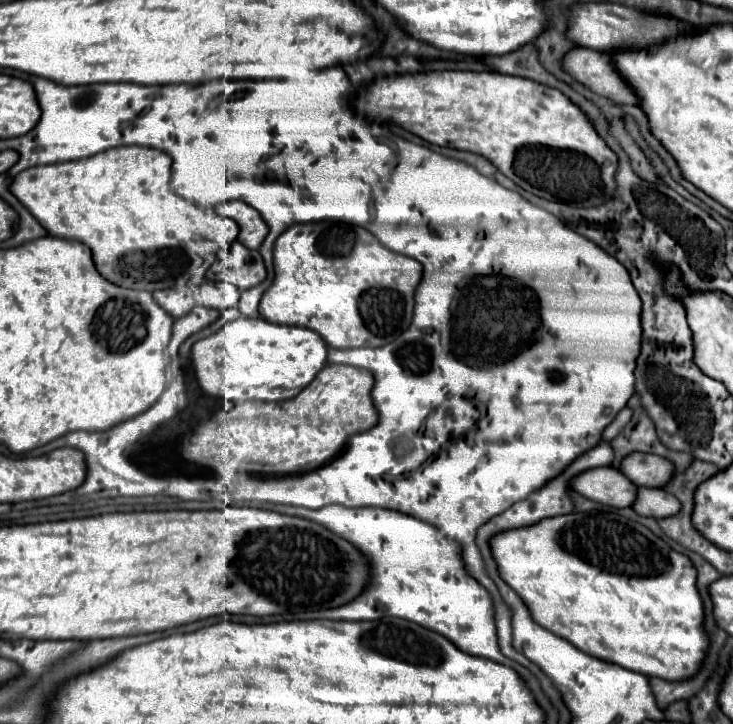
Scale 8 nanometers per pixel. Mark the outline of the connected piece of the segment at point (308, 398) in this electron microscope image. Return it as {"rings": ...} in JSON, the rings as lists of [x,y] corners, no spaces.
{"rings":[[[327,364],[293,400],[243,402],[227,412],[217,412],[185,438],[181,456],[217,474],[245,472],[257,476],[285,476],[317,470],[333,460],[353,434],[365,432],[377,424],[371,388],[373,376],[369,372]]]}

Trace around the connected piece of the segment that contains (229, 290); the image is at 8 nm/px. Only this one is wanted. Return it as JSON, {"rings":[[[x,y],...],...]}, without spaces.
{"rings":[[[205,282],[199,286],[197,304],[207,308],[233,308],[239,302],[239,290],[235,286],[229,286],[227,282]]]}

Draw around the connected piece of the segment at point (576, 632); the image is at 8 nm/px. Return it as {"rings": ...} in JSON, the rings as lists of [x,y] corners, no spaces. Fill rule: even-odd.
{"rings":[[[571,512],[571,514],[561,514],[557,518],[545,518],[541,522],[537,522],[537,526],[521,526],[521,530],[505,530],[505,534],[497,534],[497,538],[493,538],[493,542],[489,542],[491,550],[493,550],[493,558],[497,558],[497,566],[501,570],[501,578],[505,578],[505,582],[509,582],[509,586],[513,590],[517,590],[517,594],[521,594],[521,598],[525,598],[525,606],[529,606],[529,614],[533,614],[533,620],[539,626],[545,626],[545,630],[553,630],[553,634],[565,638],[567,642],[571,642],[573,646],[577,646],[579,650],[583,650],[589,656],[619,664],[627,670],[645,674],[645,676],[659,676],[663,680],[683,680],[693,676],[699,670],[699,664],[709,648],[709,640],[703,632],[703,604],[695,586],[697,580],[697,570],[691,564],[691,560],[685,554],[675,552],[673,548],[669,548],[659,536],[655,536],[651,530],[647,530],[643,524],[637,524],[633,520],[627,520],[629,524],[625,524],[625,518],[615,514],[615,512]],[[607,522],[609,522],[609,560],[607,560]]]}

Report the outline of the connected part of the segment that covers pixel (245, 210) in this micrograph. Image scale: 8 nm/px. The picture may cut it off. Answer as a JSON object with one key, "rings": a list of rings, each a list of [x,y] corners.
{"rings":[[[235,200],[235,202],[223,202],[217,206],[217,212],[221,216],[227,216],[239,224],[239,236],[237,240],[243,246],[249,246],[249,250],[257,250],[267,236],[267,224],[263,222],[261,214],[251,208],[249,204]]]}

